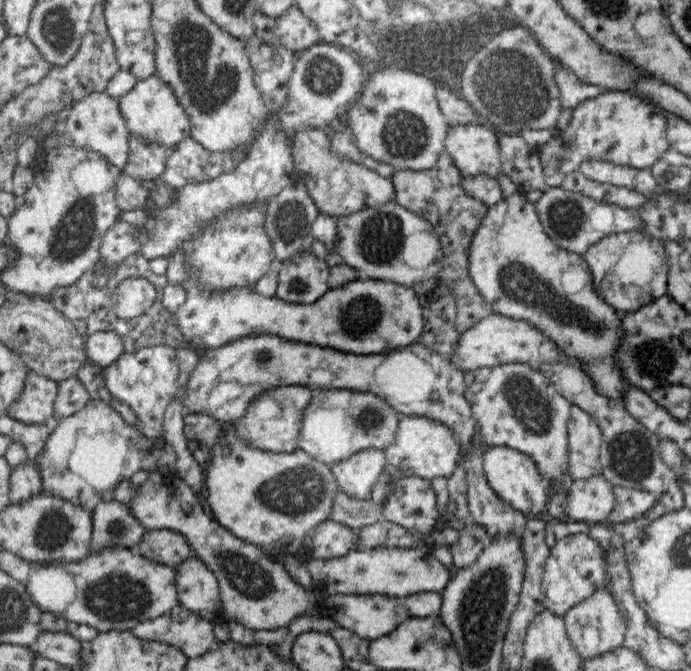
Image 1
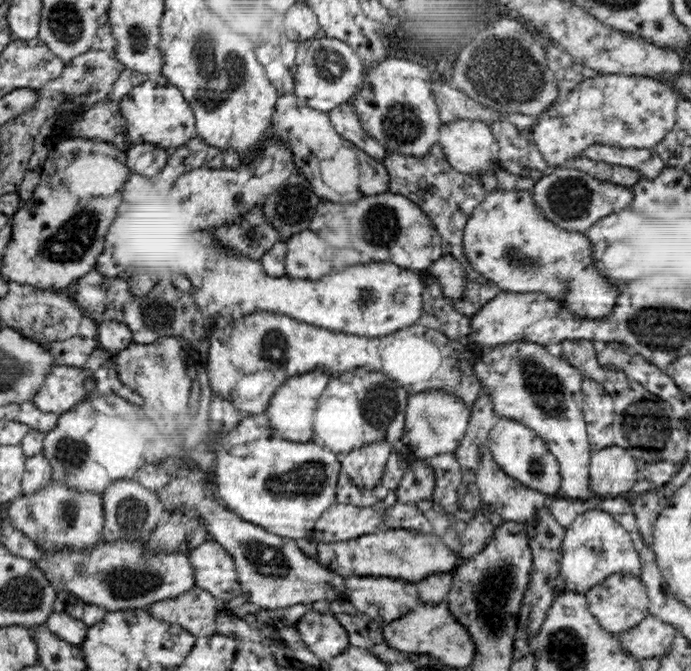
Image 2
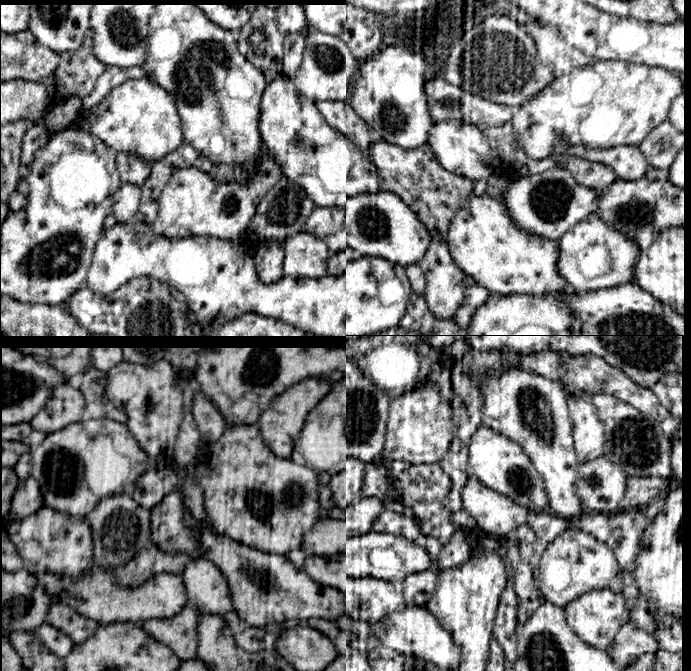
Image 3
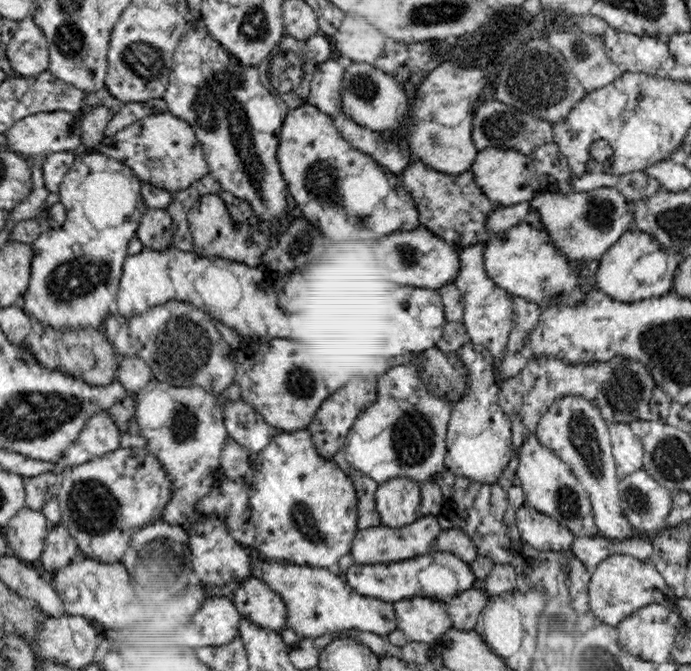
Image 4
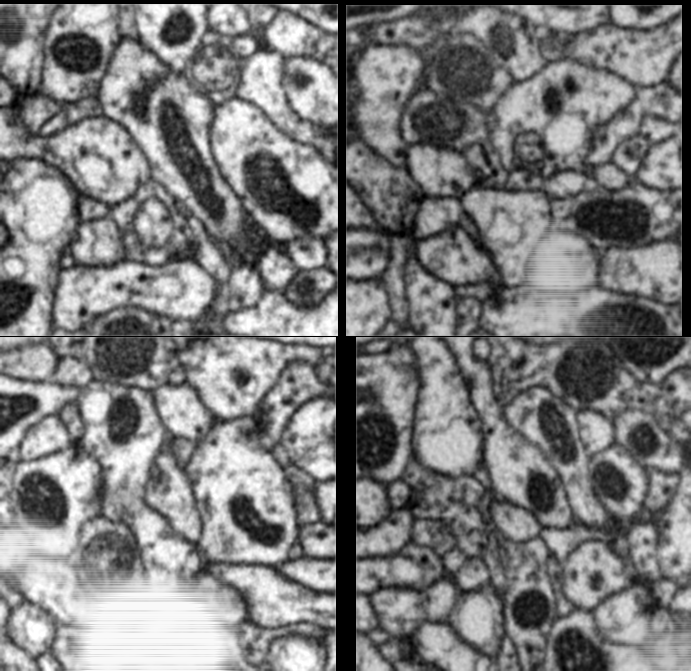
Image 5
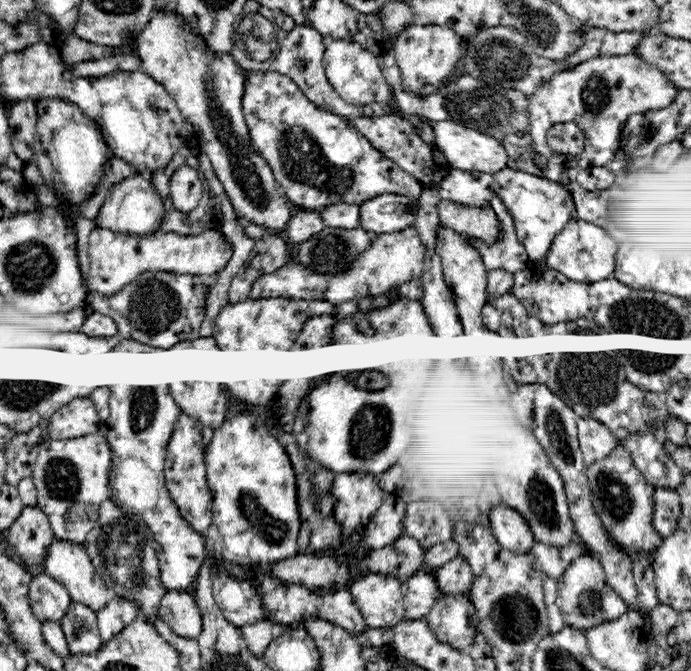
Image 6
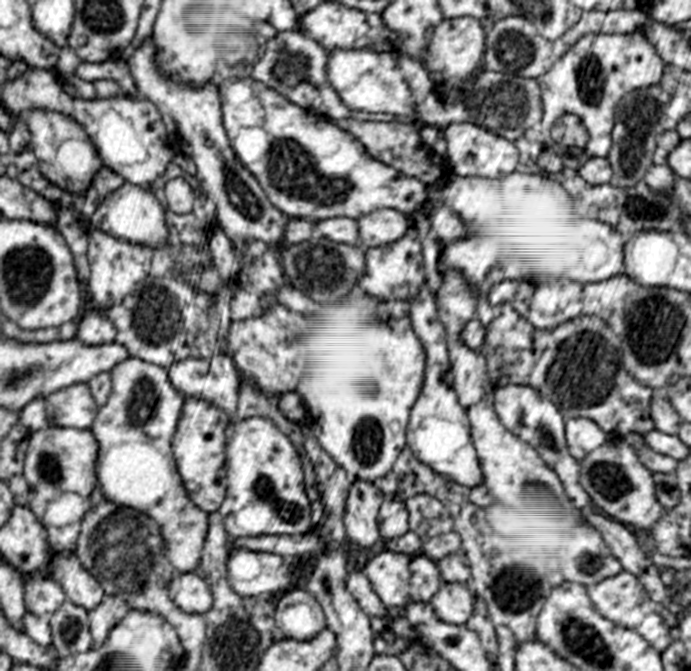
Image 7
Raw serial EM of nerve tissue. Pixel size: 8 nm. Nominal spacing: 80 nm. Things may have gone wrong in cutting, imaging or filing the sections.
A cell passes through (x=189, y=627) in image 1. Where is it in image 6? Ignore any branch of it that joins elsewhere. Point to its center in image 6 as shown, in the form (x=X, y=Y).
(x=122, y=548)

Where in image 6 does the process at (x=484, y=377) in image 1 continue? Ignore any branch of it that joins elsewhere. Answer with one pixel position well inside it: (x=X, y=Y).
(x=551, y=421)

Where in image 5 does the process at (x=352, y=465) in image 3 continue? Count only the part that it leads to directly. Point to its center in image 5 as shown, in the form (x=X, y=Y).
(x=363, y=503)

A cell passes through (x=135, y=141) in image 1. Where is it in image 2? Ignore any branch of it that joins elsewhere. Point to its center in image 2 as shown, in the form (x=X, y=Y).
(x=142, y=159)

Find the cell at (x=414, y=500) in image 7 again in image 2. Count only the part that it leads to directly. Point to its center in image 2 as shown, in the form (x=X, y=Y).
(x=399, y=516)

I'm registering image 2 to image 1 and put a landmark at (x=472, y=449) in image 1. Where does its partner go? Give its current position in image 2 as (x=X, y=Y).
(x=479, y=424)

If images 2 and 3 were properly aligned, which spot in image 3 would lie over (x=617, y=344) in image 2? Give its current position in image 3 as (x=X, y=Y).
(x=599, y=358)

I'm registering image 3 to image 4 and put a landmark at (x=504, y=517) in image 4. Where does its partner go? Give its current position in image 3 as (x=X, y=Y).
(x=451, y=499)

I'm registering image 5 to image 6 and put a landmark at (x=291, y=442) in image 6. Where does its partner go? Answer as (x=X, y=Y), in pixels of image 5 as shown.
(x=277, y=452)

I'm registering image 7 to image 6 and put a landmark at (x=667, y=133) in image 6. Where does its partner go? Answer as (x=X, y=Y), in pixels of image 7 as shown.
(x=665, y=119)

